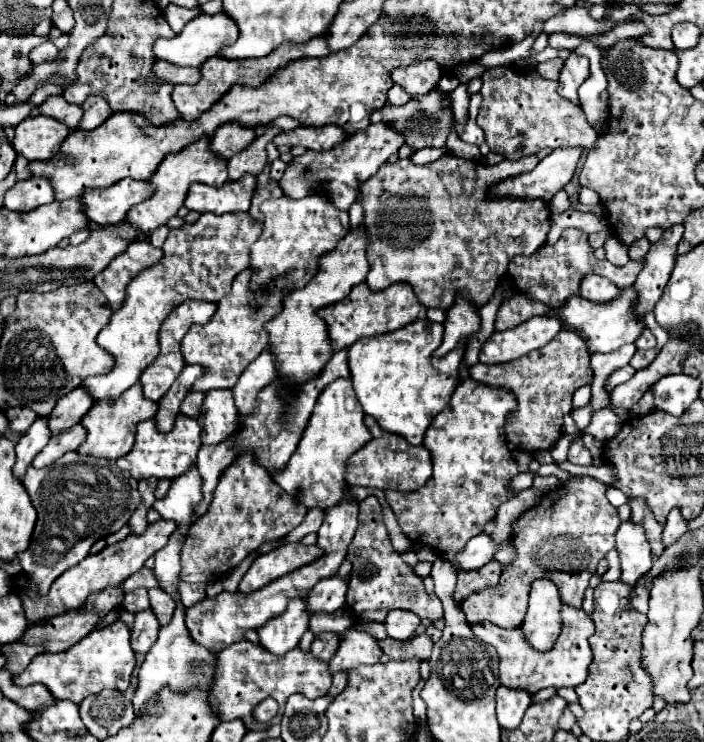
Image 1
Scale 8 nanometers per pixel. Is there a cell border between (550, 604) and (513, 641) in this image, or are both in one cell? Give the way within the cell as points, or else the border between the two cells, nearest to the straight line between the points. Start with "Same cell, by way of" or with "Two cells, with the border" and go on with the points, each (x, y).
Two cells, with the border (521, 628), (521, 634), (523, 634), (525, 642), (530, 647), (533, 647), (533, 650), (542, 652)

